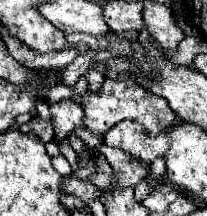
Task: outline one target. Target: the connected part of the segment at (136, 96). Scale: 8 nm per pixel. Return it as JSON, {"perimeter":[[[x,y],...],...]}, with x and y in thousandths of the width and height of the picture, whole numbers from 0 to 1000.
{"perimeter":[[[570,356],[560,375],[512,366],[483,431],[415,431],[396,449],[357,449],[377,477],[396,477],[406,495],[406,579],[435,588],[435,606],[454,606],[454,625],[512,616],[531,588],[551,588],[560,569],[628,551],[628,560],[667,560],[725,625],[763,625],[783,616],[802,588],[831,588],[860,569],[860,532],[841,532],[841,514],[821,514],[821,486],[802,477],[802,458],[783,458],[773,440],[744,440],[734,421],[705,421],[705,403],[686,403],[686,366],[667,356]]]}

